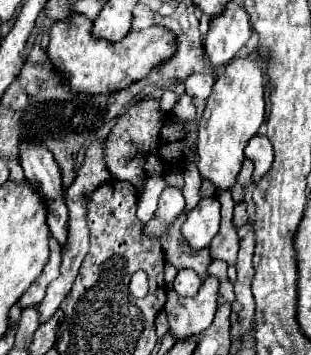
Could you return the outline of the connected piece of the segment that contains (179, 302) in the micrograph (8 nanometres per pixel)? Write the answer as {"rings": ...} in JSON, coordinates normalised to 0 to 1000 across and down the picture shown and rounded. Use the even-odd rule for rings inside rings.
{"rings":[[[666,780],[627,837],[582,837],[563,820],[537,825],[531,876],[543,893],[543,932],[563,955],[595,955],[659,932],[691,893],[704,848],[704,792]]]}

